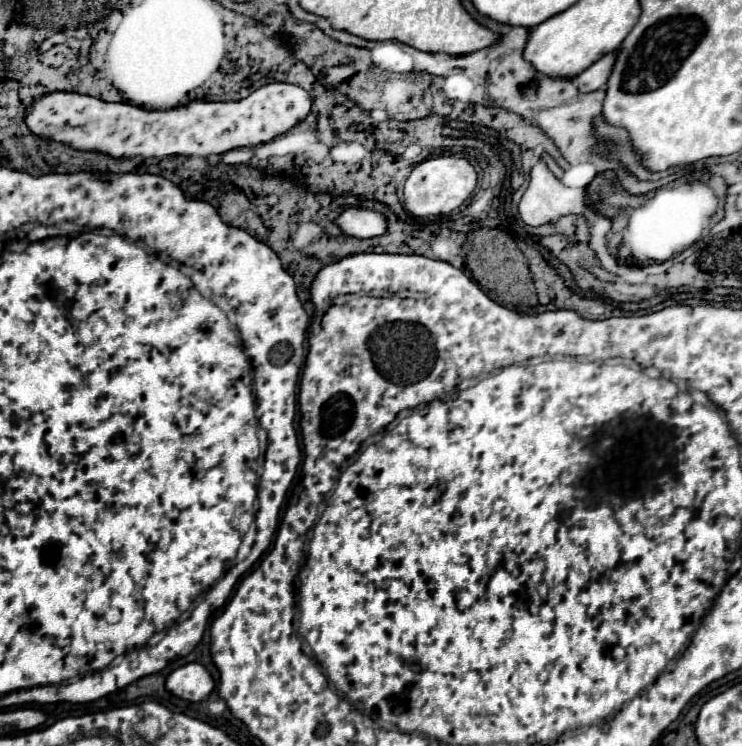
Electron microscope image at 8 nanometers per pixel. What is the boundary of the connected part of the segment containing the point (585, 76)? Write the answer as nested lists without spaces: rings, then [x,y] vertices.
[[[613,53],[601,57],[597,63],[593,63],[589,69],[585,69],[585,73],[577,75],[573,79],[573,83],[581,93],[597,91],[599,87],[605,87],[605,81],[609,77],[609,69],[613,69]]]

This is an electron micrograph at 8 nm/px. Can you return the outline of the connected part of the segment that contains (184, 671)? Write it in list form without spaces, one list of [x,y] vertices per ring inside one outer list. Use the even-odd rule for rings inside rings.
[[[187,663],[171,671],[165,687],[185,701],[203,701],[215,689],[215,681],[201,663]]]

